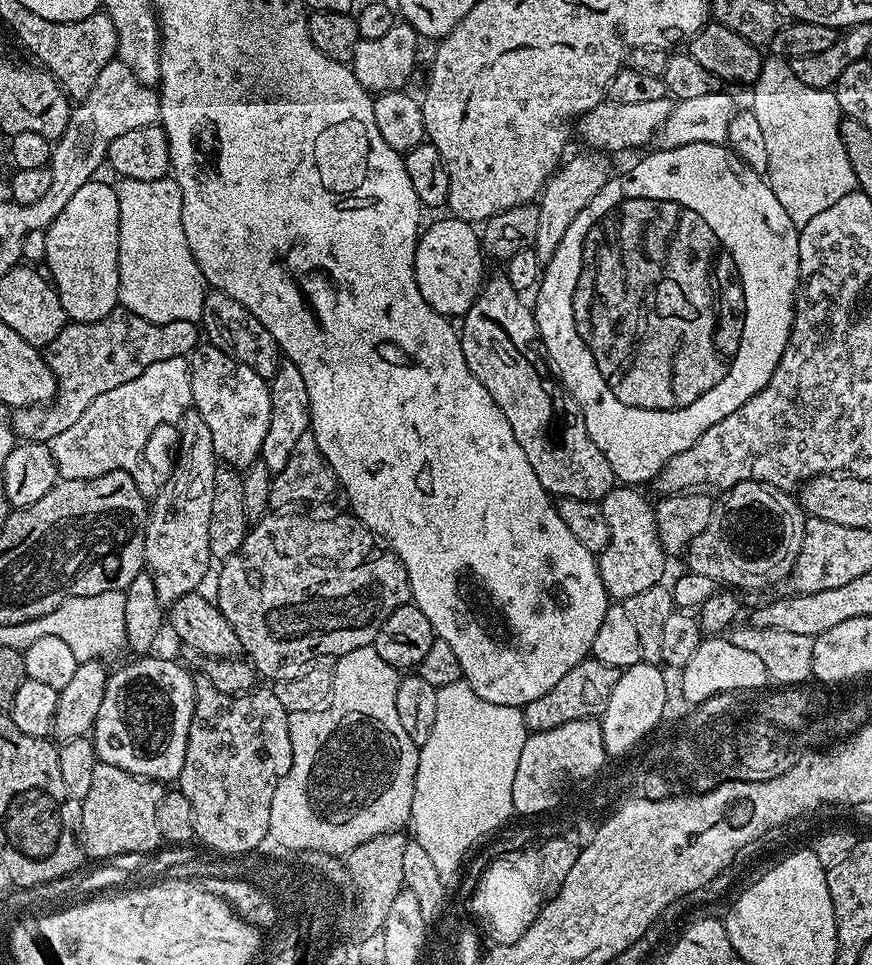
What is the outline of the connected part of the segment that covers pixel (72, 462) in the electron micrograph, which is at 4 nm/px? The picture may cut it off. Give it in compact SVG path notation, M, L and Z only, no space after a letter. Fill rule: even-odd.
M188 356L165 358L163 362L146 366L146 370L142 370L142 374L131 382L122 382L122 386L116 389L98 394L98 398L94 398L94 402L82 410L82 418L78 418L74 426L62 430L62 434L50 441L59 479L98 478L114 470L139 477L144 468L148 439L163 424L179 425L185 412L192 408L191 373Z

